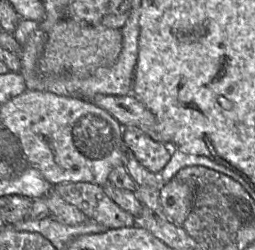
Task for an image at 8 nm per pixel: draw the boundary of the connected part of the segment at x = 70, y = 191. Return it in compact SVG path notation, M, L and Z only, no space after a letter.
M87 182L62 183L54 186L53 191L77 207L89 220L108 229L132 227L136 224L136 218L113 202L100 185Z

